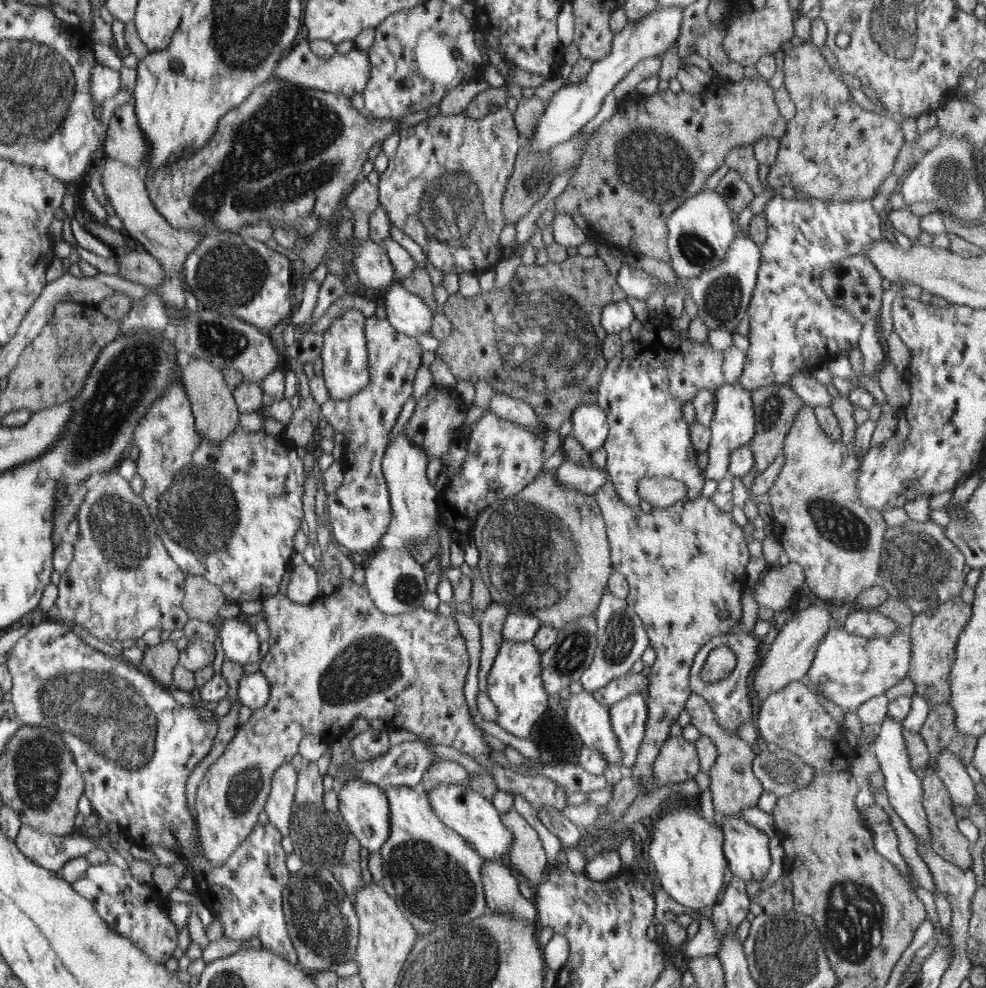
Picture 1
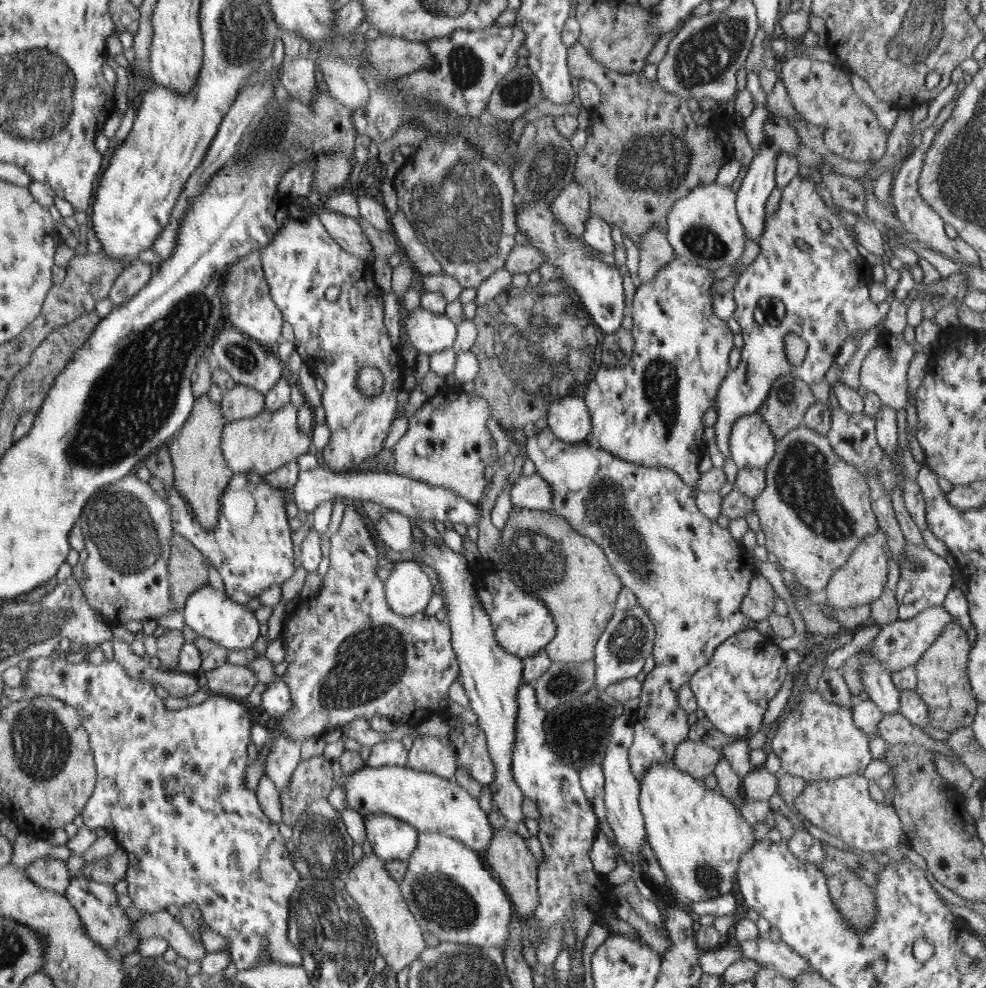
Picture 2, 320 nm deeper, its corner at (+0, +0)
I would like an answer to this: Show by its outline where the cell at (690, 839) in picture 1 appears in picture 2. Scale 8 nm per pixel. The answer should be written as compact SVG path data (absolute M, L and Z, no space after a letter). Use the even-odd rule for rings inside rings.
M672 763L652 764L640 780L639 807L645 820L647 841L664 871L673 893L690 900L702 902L730 893L737 881L737 868L744 853L750 851L756 841L753 828L740 814L736 803L726 799L717 790L709 790L702 779L681 772Z

